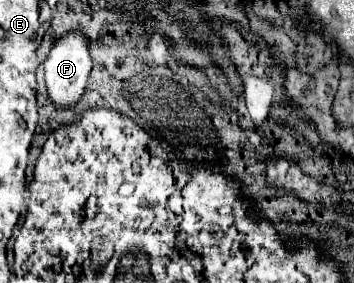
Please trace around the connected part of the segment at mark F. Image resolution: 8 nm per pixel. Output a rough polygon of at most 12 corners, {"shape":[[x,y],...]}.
{"shape":[[84,34],[64,36],[44,62],[48,100],[68,110],[92,60]]}

